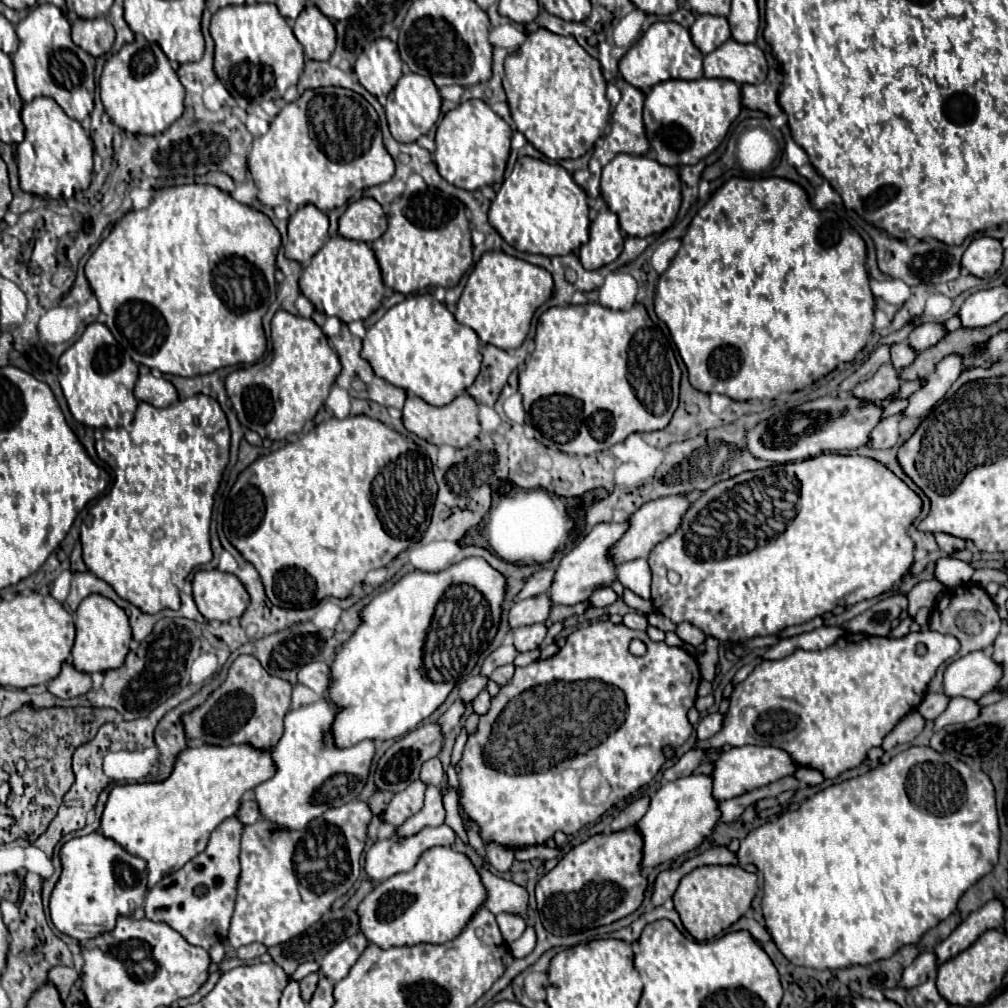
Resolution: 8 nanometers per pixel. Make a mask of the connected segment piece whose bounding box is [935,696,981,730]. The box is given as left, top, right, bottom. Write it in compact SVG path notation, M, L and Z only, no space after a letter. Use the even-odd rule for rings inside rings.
M957 696L951 700L947 712L943 712L943 716L939 716L935 720L935 730L941 730L949 724L959 724L959 722L971 722L975 720L977 716L981 714L981 706L971 700L971 698L963 698L963 696Z

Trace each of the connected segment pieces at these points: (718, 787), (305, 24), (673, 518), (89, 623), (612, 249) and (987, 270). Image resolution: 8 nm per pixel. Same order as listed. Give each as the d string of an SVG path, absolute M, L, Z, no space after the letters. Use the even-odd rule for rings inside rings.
M741 746L741 748L729 748L721 752L719 760L715 762L713 770L713 796L717 800L729 800L735 796L741 796L749 790L763 788L779 778L785 778L789 774L795 774L799 766L793 762L791 754L775 748L775 746Z
M311 2L295 20L295 36L311 60L329 60L335 48L333 24Z
M685 494L667 496L667 498L659 498L659 500L651 500L651 502L643 504L631 516L629 530L625 532L625 536L619 540L619 544L615 544L615 548L611 548L615 562L621 564L621 562L627 562L627 560L633 560L633 558L647 558L655 544L663 542L667 536L671 536L681 526L681 520L683 520L683 516L689 508L691 508L691 500Z
M87 596L75 610L75 646L73 646L73 666L79 672L107 672L121 668L125 662L125 656L129 652L131 642L131 628L129 618L113 600L107 600L105 596Z
M603 210L591 222L589 242L581 246L579 258L585 270L597 270L605 264L611 264L623 248L623 236L617 222L617 216L611 210Z
M989 236L975 238L961 258L961 266L977 278L991 278L1003 262L1001 242Z

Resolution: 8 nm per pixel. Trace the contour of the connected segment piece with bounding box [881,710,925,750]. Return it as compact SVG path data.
M915 710L911 714L907 714L895 728L893 732L889 732L881 744L883 750L891 750L897 744L907 744L913 742L925 728L925 718Z

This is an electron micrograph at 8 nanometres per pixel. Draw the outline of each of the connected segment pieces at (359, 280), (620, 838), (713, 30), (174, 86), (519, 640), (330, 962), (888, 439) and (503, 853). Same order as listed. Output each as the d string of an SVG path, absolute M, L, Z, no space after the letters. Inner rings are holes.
M343 236L331 238L313 256L311 264L301 272L299 288L317 310L321 310L327 316L335 316L345 324L353 320L365 320L367 316L371 316L379 308L385 292L381 270L369 244L347 240Z
M635 828L595 834L573 846L557 866L537 882L535 898L543 928L555 936L569 936L611 924L635 912L643 904L649 886L641 860L643 836Z
M711 14L697 16L697 20L689 28L689 32L691 32L693 44L701 50L701 54L713 52L715 48L719 48L723 42L727 42L731 38L727 18L711 16Z
M135 36L135 42L123 46L103 68L99 82L105 112L113 124L133 134L155 135L167 130L183 114L185 88L171 68L167 56L157 44Z
M531 624L531 626L521 626L515 630L513 640L515 640L515 648L519 652L527 652L527 650L535 650L543 638L547 634L547 626L545 624Z
M361 932L351 936L351 940L343 940L343 944L337 944L331 952L327 952L327 956L323 956L321 972L329 976L333 982L343 980L367 948L367 944L369 940Z
M895 414L895 416L887 416L883 418L875 432L871 432L871 448L891 448L897 444L899 440L899 422L901 422L903 414Z
M487 842L485 850L487 850L487 860L491 862L491 866L495 866L501 872L511 868L511 862L515 858L515 850L513 848L503 846L499 842Z

